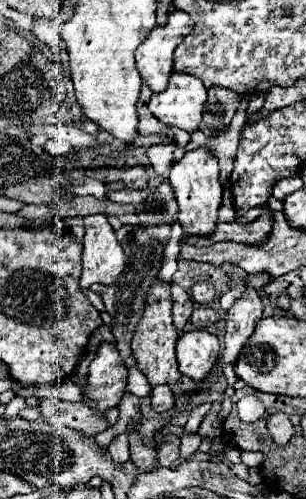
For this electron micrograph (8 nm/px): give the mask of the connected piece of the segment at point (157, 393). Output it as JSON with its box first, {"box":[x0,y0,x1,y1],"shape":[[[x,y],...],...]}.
{"box":[152,385,174,413],"shape":[[[160,385],[152,389],[152,409],[156,413],[166,413],[174,407],[174,397],[170,395],[170,387],[168,385]]]}

